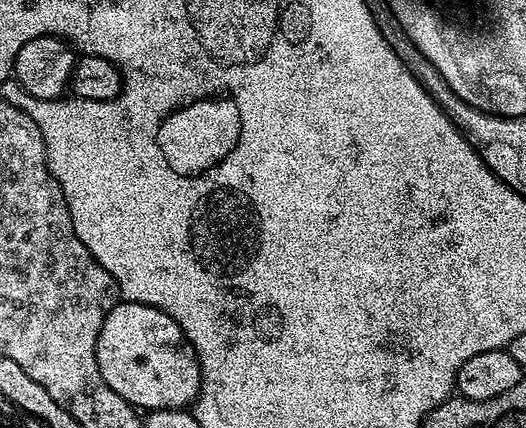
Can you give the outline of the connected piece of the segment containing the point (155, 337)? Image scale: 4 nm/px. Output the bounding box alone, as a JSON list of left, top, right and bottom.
[96,302,200,412]

